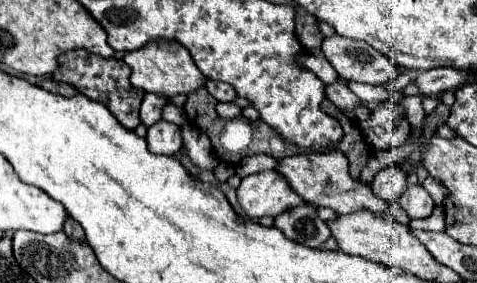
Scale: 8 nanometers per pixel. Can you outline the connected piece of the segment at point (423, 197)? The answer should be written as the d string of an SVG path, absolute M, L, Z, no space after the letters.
M408 183L404 195L398 199L398 203L406 209L406 213L412 219L428 217L432 213L432 209L434 209L434 201L432 201L432 197L428 195L428 191L422 185L410 185Z

